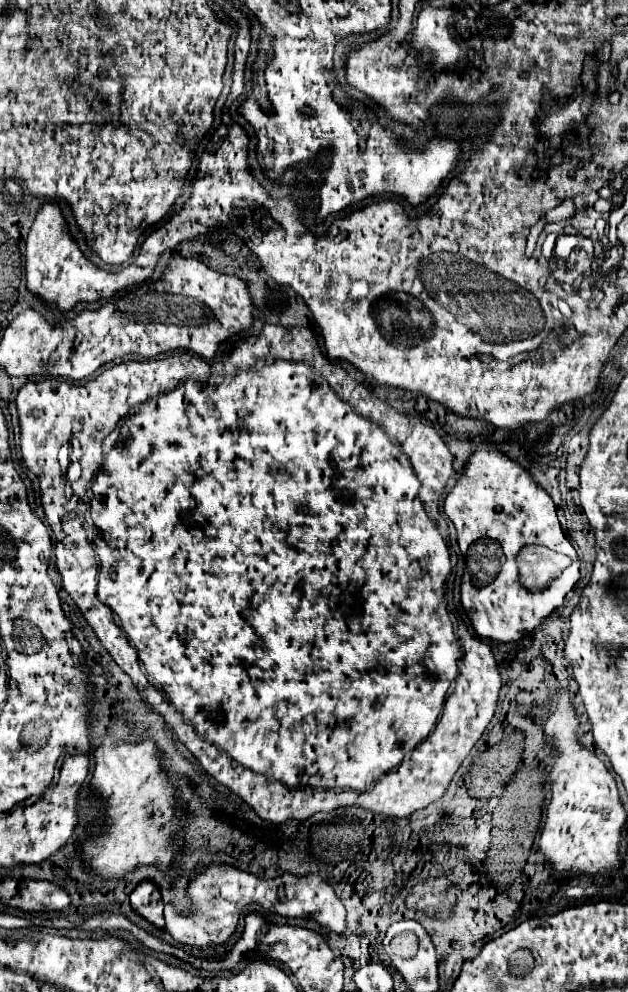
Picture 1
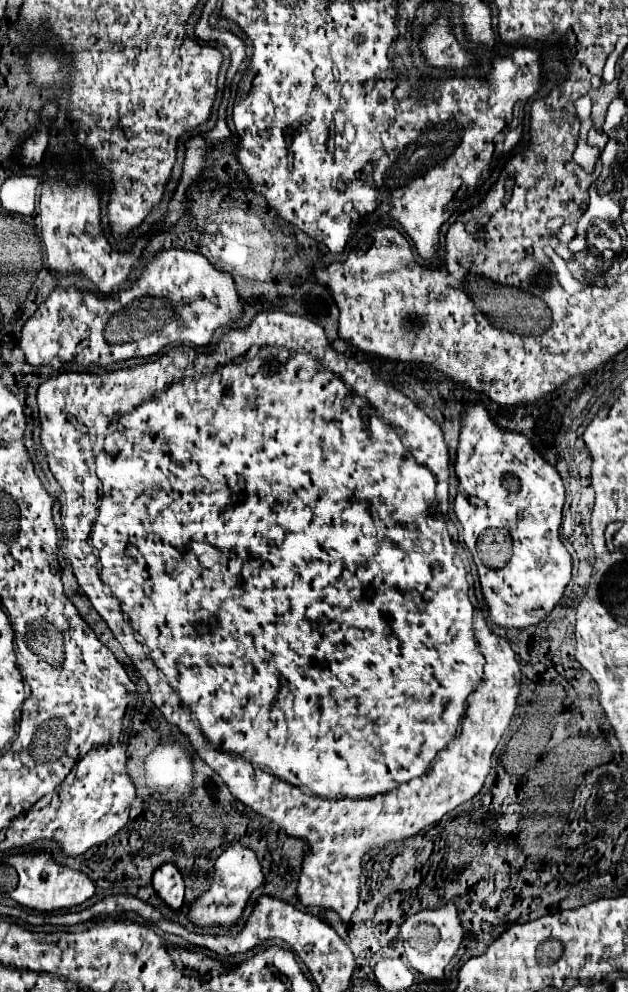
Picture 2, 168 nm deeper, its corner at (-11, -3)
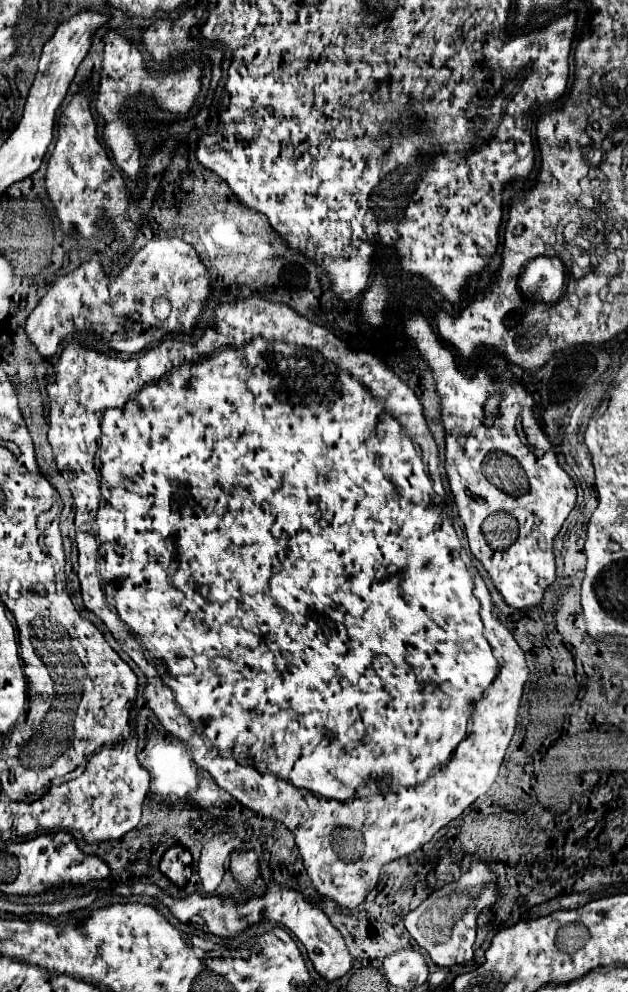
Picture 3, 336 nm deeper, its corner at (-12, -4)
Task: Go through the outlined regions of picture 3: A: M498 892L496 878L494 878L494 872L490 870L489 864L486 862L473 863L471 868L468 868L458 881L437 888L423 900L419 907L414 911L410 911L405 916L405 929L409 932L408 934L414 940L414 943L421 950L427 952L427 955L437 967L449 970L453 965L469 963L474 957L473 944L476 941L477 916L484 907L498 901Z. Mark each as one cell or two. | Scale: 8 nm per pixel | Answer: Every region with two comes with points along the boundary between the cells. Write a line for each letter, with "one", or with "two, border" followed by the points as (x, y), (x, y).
A: one

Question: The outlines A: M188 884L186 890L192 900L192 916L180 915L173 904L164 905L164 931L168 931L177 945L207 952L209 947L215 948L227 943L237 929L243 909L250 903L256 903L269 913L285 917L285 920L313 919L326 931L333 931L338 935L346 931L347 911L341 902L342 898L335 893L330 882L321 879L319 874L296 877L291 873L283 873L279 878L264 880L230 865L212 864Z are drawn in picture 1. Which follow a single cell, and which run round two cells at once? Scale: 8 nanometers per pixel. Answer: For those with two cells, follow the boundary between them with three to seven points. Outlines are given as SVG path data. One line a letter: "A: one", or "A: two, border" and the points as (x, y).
A: one

